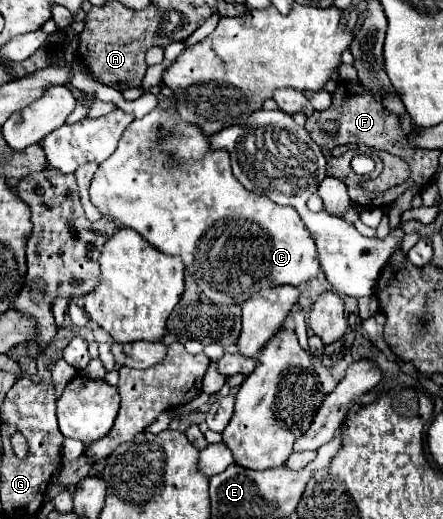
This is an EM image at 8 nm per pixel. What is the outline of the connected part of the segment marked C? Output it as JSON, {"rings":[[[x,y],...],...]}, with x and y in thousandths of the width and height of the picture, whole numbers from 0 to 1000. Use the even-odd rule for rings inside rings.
{"rings":[[[370,191],[357,198],[357,206],[334,218],[330,225],[321,229],[302,229],[298,241],[284,245],[271,276],[266,276],[266,287],[257,299],[248,299],[235,314],[221,318],[221,329],[212,333],[212,345],[208,345],[208,356],[203,356],[203,383],[208,391],[239,414],[248,414],[262,430],[262,437],[293,437],[302,445],[312,445],[339,472],[348,472],[352,480],[361,480],[366,487],[375,491],[402,491],[411,495],[420,518],[433,526],[438,541],[447,545],[447,553],[456,557],[456,565],[479,580],[479,584],[492,584],[492,588],[546,588],[573,561],[587,557],[587,545],[605,545],[605,557],[614,553],[632,553],[632,549],[659,549],[659,553],[673,553],[682,545],[695,545],[700,538],[709,538],[718,526],[722,526],[722,507],[718,507],[718,491],[713,491],[713,472],[700,457],[700,449],[691,445],[677,414],[668,410],[664,399],[632,399],[623,395],[619,387],[609,387],[605,380],[591,380],[591,376],[573,376],[564,368],[555,368],[528,341],[524,341],[524,326],[519,326],[519,303],[510,291],[474,291],[474,272],[465,260],[456,260],[456,252],[433,241],[433,237],[420,237],[402,225],[397,218],[397,206],[384,206],[393,202],[393,191]]]}

